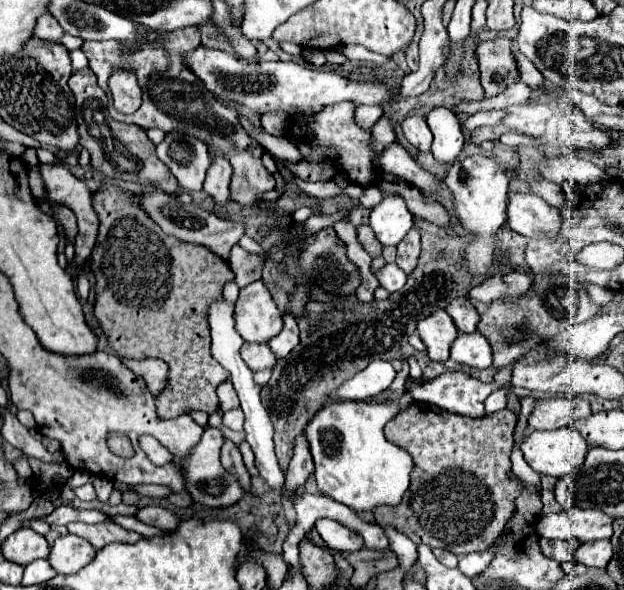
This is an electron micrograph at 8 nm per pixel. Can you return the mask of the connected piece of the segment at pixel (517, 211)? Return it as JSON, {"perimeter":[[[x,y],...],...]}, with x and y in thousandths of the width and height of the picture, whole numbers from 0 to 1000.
{"perimeter":[[[817,324],[811,381],[843,402],[856,402],[862,392],[888,402],[897,388],[897,361],[856,327]]]}

